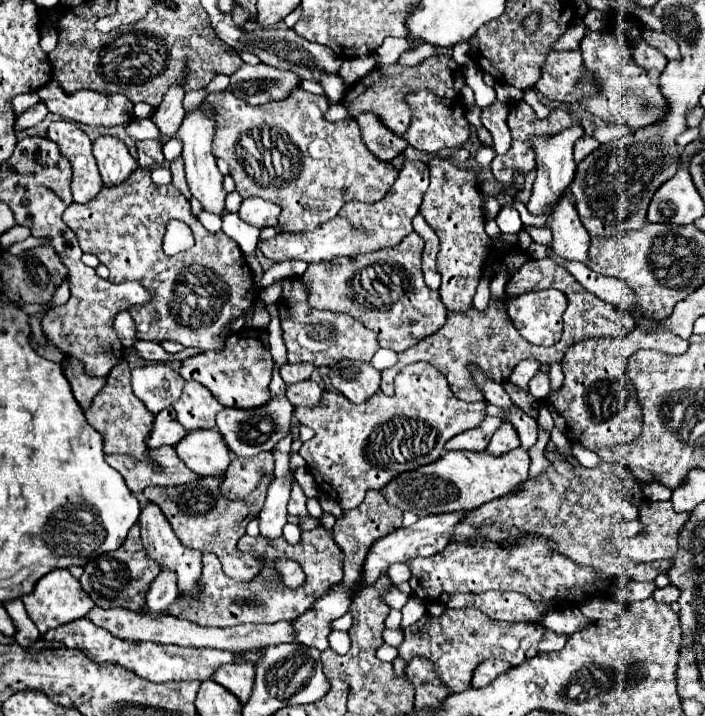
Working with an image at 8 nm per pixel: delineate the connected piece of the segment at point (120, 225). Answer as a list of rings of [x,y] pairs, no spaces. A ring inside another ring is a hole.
[[[135,168],[135,172],[131,172],[131,176],[129,176],[123,184],[117,184],[115,188],[103,186],[101,192],[99,192],[93,200],[89,200],[87,204],[77,204],[77,202],[73,202],[73,204],[63,212],[63,222],[75,232],[81,250],[95,254],[95,256],[99,258],[99,262],[105,264],[105,266],[111,270],[109,280],[111,280],[113,284],[119,284],[119,282],[139,282],[139,284],[143,284],[143,288],[147,288],[147,292],[151,292],[151,304],[143,304],[143,306],[139,306],[139,308],[131,308],[131,310],[129,310],[131,316],[133,316],[133,320],[135,320],[135,324],[137,324],[137,336],[139,336],[139,340],[153,340],[153,342],[173,340],[173,342],[179,342],[179,344],[183,344],[183,346],[197,346],[197,348],[201,348],[201,350],[221,350],[221,348],[223,348],[223,340],[219,338],[219,334],[221,334],[223,326],[225,326],[231,318],[237,318],[237,316],[243,314],[247,308],[251,308],[251,306],[255,304],[255,300],[257,300],[257,290],[255,290],[255,284],[253,284],[253,278],[251,278],[251,270],[249,270],[249,266],[247,266],[247,262],[245,262],[245,258],[243,258],[243,254],[241,254],[239,244],[237,244],[233,238],[229,238],[229,236],[223,234],[223,232],[209,232],[207,228],[203,228],[203,224],[197,220],[197,216],[191,214],[189,200],[187,200],[175,186],[171,186],[171,184],[167,184],[167,186],[157,186],[157,184],[153,184],[149,174],[151,174],[149,168]],[[173,218],[183,220],[183,222],[193,230],[193,234],[195,234],[195,246],[193,246],[191,250],[185,250],[185,252],[177,254],[177,256],[167,256],[167,254],[163,252],[163,234],[165,234],[167,222],[173,220]]]

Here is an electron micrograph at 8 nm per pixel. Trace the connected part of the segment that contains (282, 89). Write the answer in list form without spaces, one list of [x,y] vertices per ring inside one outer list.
[[[243,64],[235,74],[231,74],[229,90],[249,102],[249,104],[265,104],[277,98],[283,98],[293,88],[293,74],[275,70],[267,64],[249,66]]]

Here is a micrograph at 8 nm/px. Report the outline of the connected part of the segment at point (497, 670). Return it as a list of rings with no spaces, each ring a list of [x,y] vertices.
[[[483,660],[473,672],[471,686],[473,688],[485,688],[487,684],[491,684],[491,680],[505,674],[509,668],[511,668],[511,664],[507,664],[505,660]]]

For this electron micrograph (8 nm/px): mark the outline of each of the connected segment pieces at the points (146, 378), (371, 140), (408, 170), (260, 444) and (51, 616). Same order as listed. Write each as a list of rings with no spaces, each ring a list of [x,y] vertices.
[[[149,364],[133,368],[131,384],[135,396],[147,406],[147,410],[157,414],[179,400],[185,380],[167,364]]]
[[[365,112],[363,116],[357,116],[357,122],[361,126],[363,142],[379,160],[391,162],[397,154],[401,154],[407,148],[407,140],[403,140],[403,136],[391,132],[379,120],[379,116],[371,116],[371,112]]]
[[[407,160],[395,184],[391,186],[391,192],[383,200],[375,204],[347,202],[335,218],[321,224],[319,228],[295,234],[281,232],[273,240],[259,240],[259,250],[273,262],[283,262],[283,260],[319,262],[319,260],[331,260],[335,256],[359,256],[363,252],[375,252],[381,248],[397,246],[407,234],[413,232],[411,220],[419,212],[427,182],[429,182],[429,168],[419,160],[415,162]]]
[[[285,394],[271,396],[269,404],[263,408],[223,408],[217,416],[217,430],[221,432],[223,440],[227,442],[229,450],[237,456],[255,456],[263,450],[273,450],[275,444],[291,432],[291,418],[295,406],[287,400]]]
[[[53,570],[49,572],[47,576],[43,576],[35,588],[21,598],[23,604],[25,604],[25,610],[29,614],[29,618],[35,622],[35,626],[39,628],[41,636],[51,630],[51,628],[57,628],[57,626],[63,626],[67,622],[73,622],[77,618],[83,618],[87,616],[87,612],[95,606],[93,600],[83,592],[79,580],[75,580],[69,570]]]

